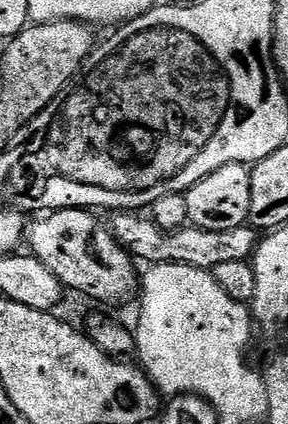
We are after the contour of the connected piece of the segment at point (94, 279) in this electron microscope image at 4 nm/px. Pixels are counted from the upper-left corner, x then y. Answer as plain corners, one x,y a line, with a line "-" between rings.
63,207
56,211
43,214
34,224
24,231
24,243
29,254
39,259
61,281
63,288
79,291
98,303
122,303
125,299
135,298
140,287
140,271
137,271
135,260
129,251
119,243
109,226
97,219
95,212
81,207

